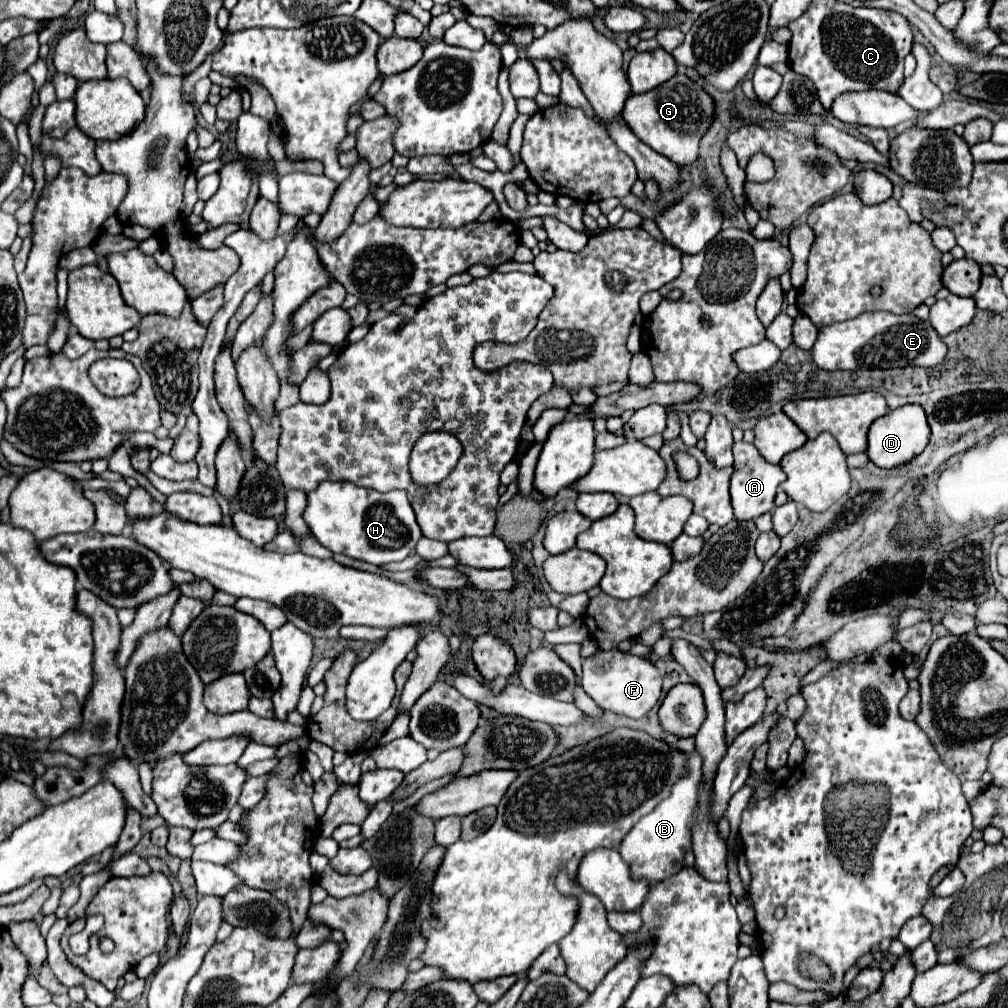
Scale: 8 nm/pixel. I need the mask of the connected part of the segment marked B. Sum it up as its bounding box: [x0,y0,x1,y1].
[619,753,701,881]

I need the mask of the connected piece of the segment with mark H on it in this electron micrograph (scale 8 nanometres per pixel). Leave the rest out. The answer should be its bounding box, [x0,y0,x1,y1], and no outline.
[303,481,423,565]

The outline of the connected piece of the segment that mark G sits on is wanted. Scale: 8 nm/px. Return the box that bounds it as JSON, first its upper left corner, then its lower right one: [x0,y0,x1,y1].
[623,75,713,165]

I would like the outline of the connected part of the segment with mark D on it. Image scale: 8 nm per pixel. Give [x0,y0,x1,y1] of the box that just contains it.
[867,405,931,469]

